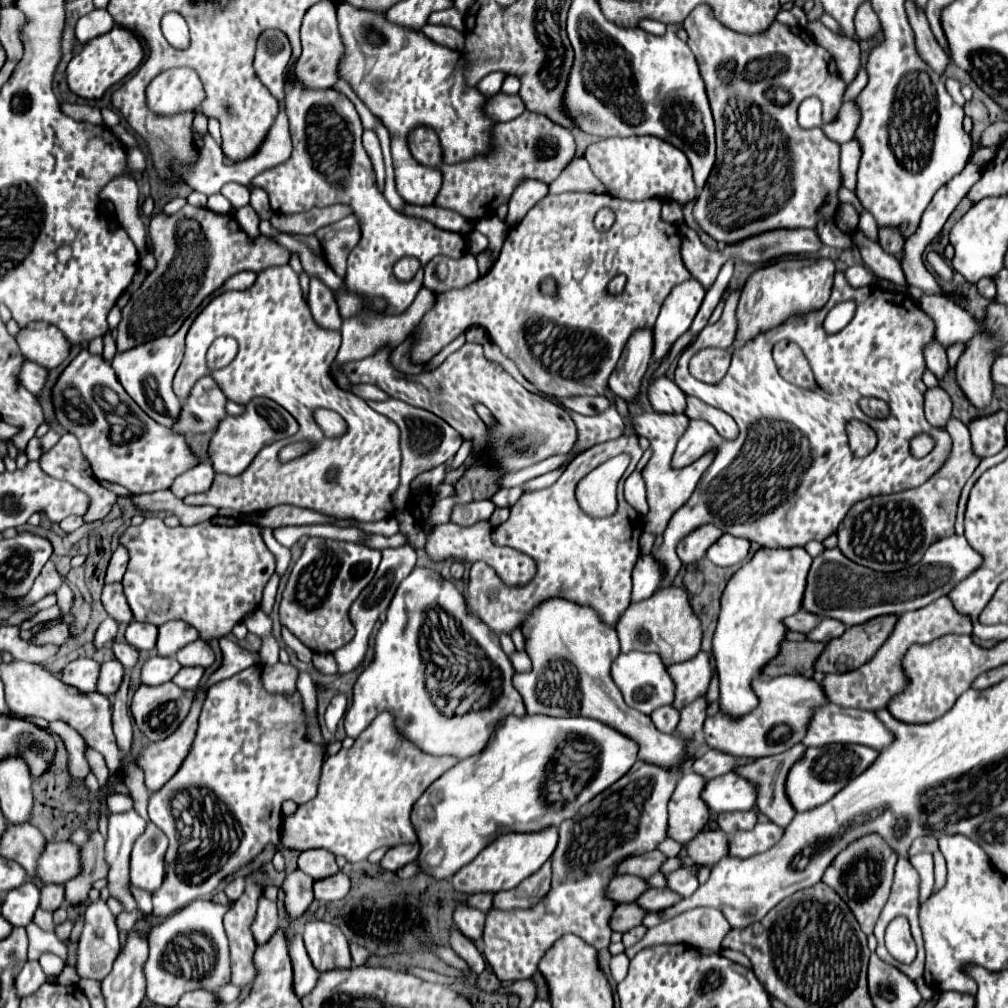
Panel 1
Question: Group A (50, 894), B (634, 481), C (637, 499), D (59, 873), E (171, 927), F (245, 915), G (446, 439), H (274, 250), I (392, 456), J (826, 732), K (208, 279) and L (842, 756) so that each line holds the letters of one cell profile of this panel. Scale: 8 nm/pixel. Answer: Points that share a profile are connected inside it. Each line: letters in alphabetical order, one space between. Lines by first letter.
A
B C
D
E
F
G
H K
I
J
L

